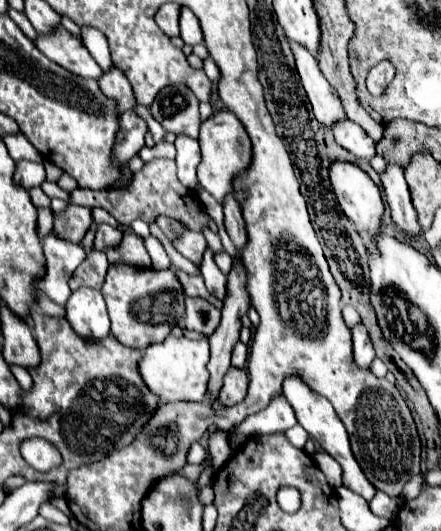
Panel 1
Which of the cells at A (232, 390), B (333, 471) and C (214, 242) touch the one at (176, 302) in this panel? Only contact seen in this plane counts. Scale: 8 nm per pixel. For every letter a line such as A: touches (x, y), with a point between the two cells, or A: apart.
A: apart
B: apart
C: apart

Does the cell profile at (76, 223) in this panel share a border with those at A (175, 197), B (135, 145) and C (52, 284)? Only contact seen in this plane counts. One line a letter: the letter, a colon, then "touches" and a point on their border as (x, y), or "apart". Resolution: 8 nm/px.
A: touches (80, 205)
B: apart
C: touches (64, 237)

